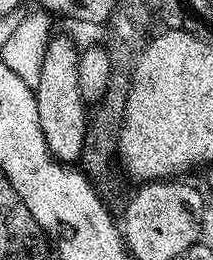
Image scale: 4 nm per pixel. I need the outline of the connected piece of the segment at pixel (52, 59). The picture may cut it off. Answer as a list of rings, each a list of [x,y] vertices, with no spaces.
[[[51,36],[49,44],[46,45],[46,55],[42,60],[40,79],[34,89],[36,99],[36,111],[40,115],[40,129],[44,131],[44,139],[51,157],[63,163],[78,163],[82,159],[82,148],[84,147],[84,135],[88,124],[87,104],[80,95],[80,71],[78,70],[79,46],[74,46],[70,37]]]

